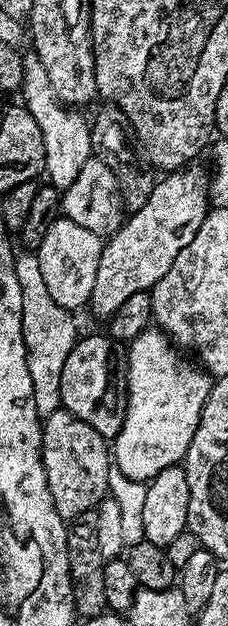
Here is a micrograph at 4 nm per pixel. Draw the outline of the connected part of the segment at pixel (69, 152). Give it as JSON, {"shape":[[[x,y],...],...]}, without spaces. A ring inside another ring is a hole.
{"shape":[[[28,51],[23,54],[24,74],[19,92],[24,93],[22,104],[24,108],[34,115],[34,123],[42,131],[42,143],[44,144],[44,173],[47,180],[54,188],[64,190],[70,187],[78,171],[91,159],[92,151],[92,127],[86,120],[83,112],[69,107],[56,98],[54,87],[50,87],[50,75],[46,75],[46,67],[36,58],[35,53]]]}

